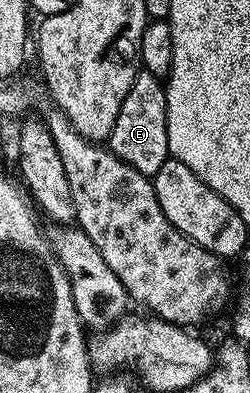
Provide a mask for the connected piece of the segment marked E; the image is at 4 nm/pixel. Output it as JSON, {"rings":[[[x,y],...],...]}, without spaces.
{"rings":[[[143,70],[135,74],[130,92],[120,105],[116,125],[112,125],[108,146],[110,152],[120,157],[120,161],[151,177],[158,172],[160,165],[164,165],[164,161],[170,158],[166,124],[166,89],[163,80]]]}

